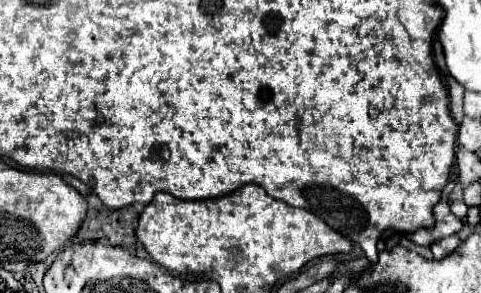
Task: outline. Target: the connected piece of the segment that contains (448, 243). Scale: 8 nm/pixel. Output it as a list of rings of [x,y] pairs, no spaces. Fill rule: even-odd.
[[[449,235],[449,237],[443,237],[439,241],[433,241],[429,247],[431,247],[431,253],[435,259],[441,259],[445,255],[449,255],[451,251],[457,249],[457,245],[461,243],[461,239],[457,235]]]

